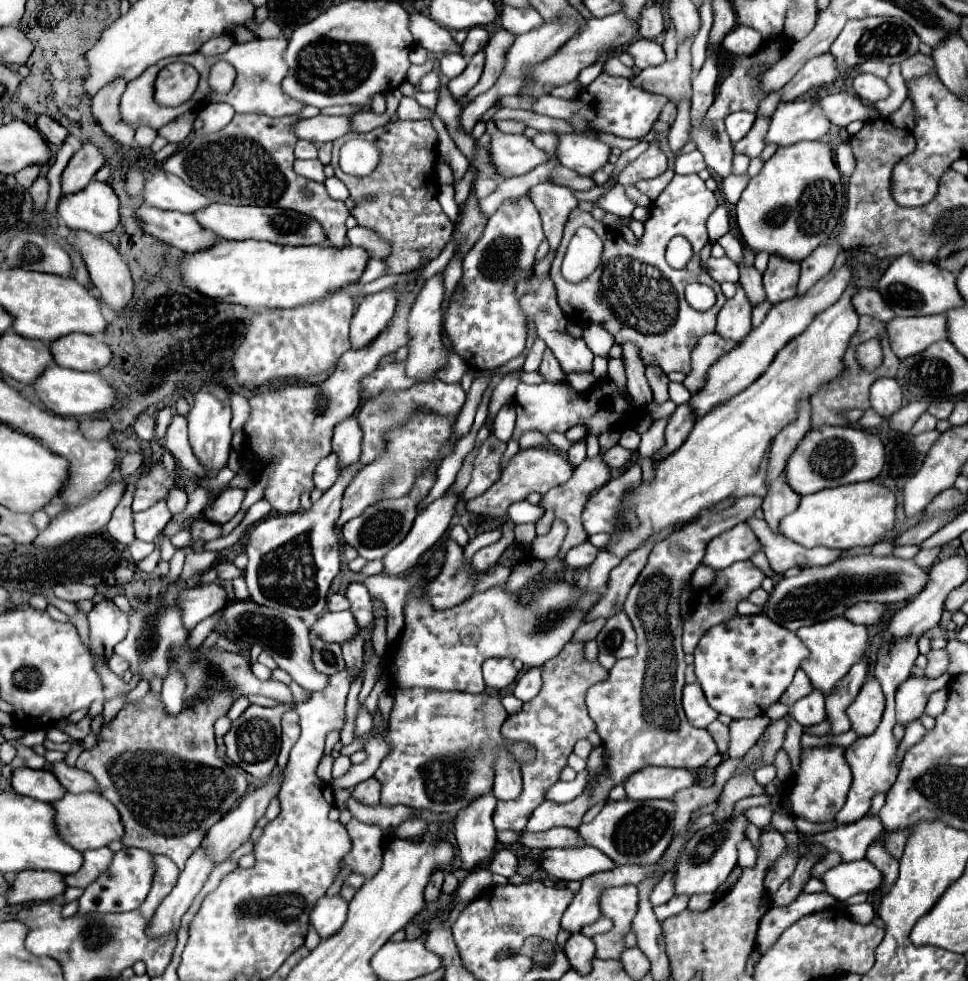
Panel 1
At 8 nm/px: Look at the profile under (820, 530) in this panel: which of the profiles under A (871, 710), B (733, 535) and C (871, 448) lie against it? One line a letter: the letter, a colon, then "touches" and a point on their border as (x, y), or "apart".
A: apart
B: apart
C: touches (837, 486)

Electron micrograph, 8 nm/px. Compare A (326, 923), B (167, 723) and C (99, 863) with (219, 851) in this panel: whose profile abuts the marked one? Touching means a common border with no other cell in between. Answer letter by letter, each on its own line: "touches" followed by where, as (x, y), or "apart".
A: apart
B: touches (222, 817)
C: apart

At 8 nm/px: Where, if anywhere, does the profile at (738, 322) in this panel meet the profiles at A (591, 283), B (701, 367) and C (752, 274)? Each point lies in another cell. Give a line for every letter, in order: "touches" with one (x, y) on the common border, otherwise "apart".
A: touches (717, 315)
B: touches (725, 338)
C: touches (745, 293)

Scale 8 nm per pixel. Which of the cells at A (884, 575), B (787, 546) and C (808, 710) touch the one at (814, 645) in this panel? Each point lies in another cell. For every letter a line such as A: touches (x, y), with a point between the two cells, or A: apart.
A: touches (819, 622)
B: apart
C: touches (820, 690)

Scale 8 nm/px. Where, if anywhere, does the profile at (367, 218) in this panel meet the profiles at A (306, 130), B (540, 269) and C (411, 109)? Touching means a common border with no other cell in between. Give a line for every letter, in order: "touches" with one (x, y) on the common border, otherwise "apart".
A: touches (338, 138)
B: apart
C: touches (413, 120)

